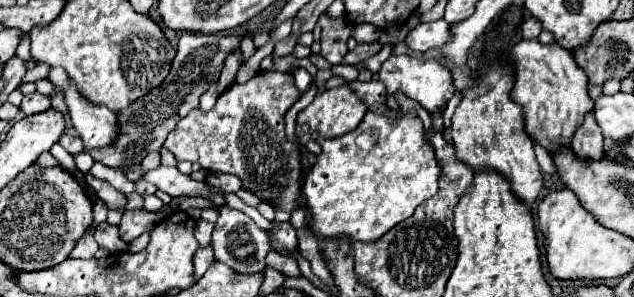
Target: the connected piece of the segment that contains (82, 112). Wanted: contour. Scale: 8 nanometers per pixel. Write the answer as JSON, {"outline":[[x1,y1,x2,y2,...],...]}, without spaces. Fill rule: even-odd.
{"outline":[[54,67,54,69,50,71,50,77,48,77,48,79,50,79,54,85,60,85,62,91,66,93,66,105,68,105,68,111,70,111,70,117,72,117,72,125,74,125,74,129,80,133,85,147,84,152,74,157,75,165,81,173,87,173,94,163,89,151,92,151,92,149,100,149,100,147,108,147,108,145,112,145,112,143,118,139,118,135,120,135,118,119,116,119,116,115,114,115,110,109,88,103,88,101,76,91,76,87,68,81,68,75,66,75,64,69]]}

